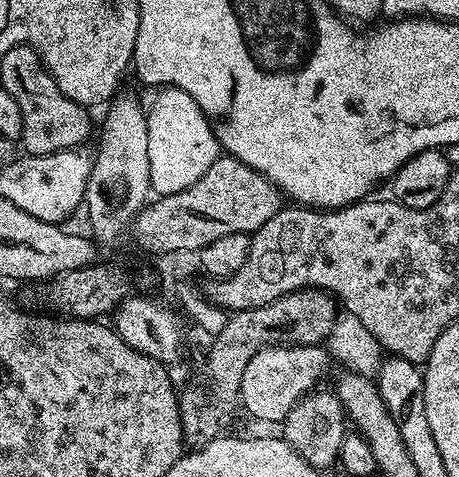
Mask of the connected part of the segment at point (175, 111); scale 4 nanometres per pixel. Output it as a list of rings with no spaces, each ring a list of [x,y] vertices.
[[[162,86],[157,89],[154,101],[148,104],[148,170],[150,186],[158,196],[176,194],[176,190],[188,190],[212,162],[220,155],[218,135],[210,117],[196,106],[196,102],[184,90]]]

